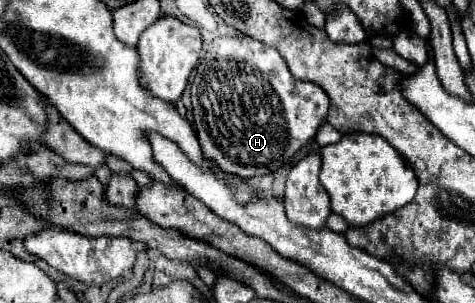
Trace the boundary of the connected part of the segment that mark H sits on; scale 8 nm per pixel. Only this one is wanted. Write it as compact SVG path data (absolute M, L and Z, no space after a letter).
M243 34L237 38L215 38L209 44L193 72L191 102L197 136L205 156L215 160L221 170L239 178L269 174L287 164L301 148L315 140L315 134L329 110L329 96L319 86L295 78L279 52Z

